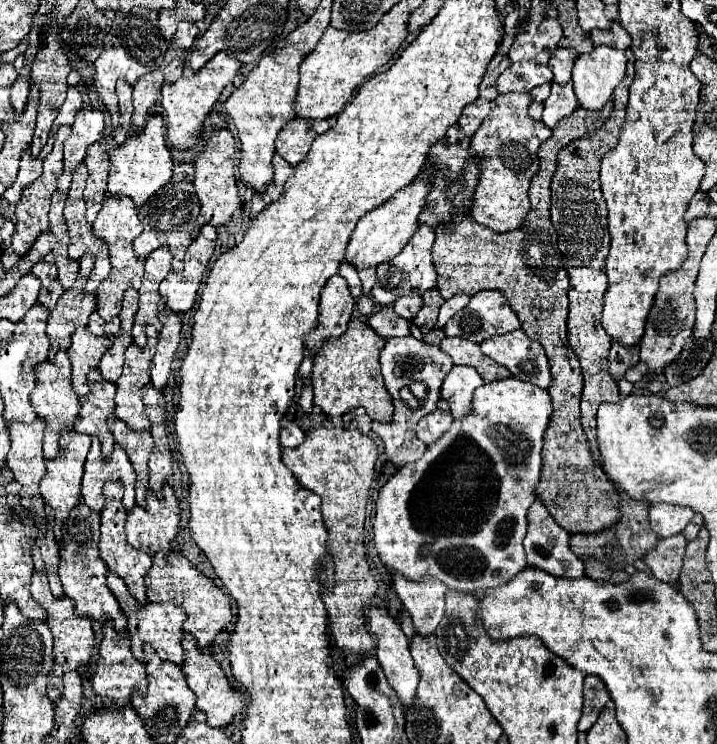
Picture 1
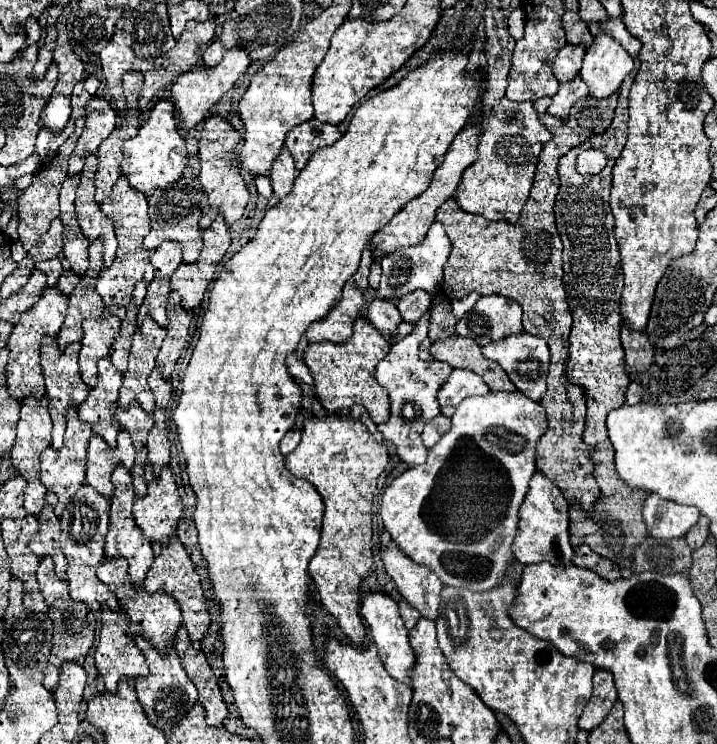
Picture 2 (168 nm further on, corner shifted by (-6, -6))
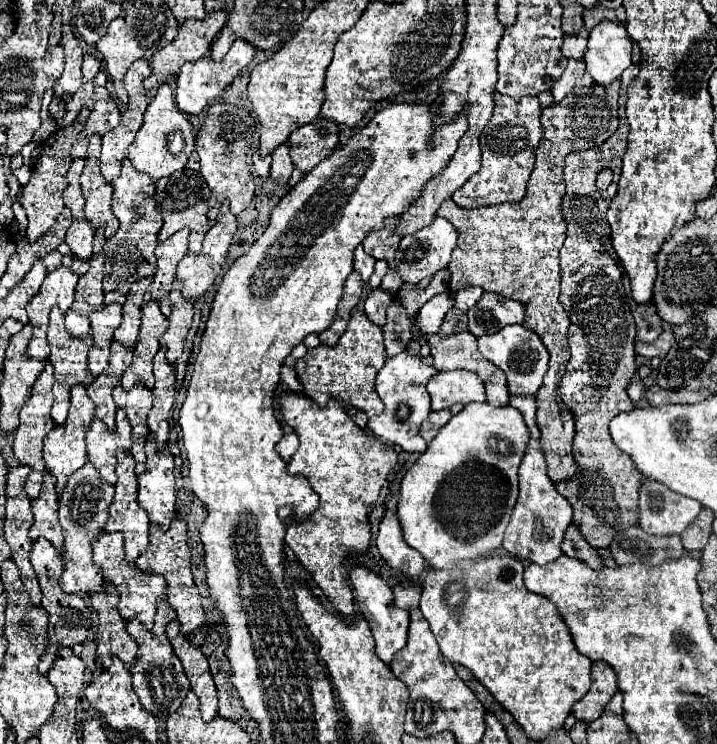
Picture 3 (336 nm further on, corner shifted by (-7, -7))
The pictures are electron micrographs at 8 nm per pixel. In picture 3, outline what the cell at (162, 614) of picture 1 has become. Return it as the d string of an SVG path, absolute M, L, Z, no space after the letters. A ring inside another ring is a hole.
M103 532L97 542L93 544L93 562L103 570L103 576L117 588L119 592L119 612L125 620L141 620L141 624L147 628L147 630L153 630L153 620L155 620L155 614L157 614L157 604L159 600L165 600L165 592L167 592L167 582L163 576L155 574L155 576L149 576L149 574L143 574L139 572L139 568L133 568L127 560L125 560L125 550L123 550L123 536L119 532L115 534L107 534Z

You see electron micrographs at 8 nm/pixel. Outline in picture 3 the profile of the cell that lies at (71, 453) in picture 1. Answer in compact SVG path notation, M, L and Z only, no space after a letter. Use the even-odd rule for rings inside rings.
M73 386L71 388L71 408L67 422L63 426L55 426L47 436L45 436L45 446L43 446L43 456L45 456L45 470L57 478L57 496L65 490L67 478L77 472L81 466L87 462L87 450L85 450L85 436L89 430L89 424L95 418L95 408L93 402L89 400L85 386Z

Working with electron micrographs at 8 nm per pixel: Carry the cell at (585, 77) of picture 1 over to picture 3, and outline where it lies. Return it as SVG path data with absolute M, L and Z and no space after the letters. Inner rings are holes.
M601 22L589 32L589 46L583 58L595 84L611 84L631 66L631 38L623 24Z

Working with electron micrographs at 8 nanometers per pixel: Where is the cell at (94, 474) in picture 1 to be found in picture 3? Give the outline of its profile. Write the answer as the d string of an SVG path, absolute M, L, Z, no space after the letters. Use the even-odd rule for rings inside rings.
M117 410L115 432L105 428L105 424L101 420L93 420L93 424L87 432L89 462L97 468L99 476L109 484L117 482L117 476L115 476L117 450L125 450L125 452L131 450L131 426L129 426L129 420L123 410Z

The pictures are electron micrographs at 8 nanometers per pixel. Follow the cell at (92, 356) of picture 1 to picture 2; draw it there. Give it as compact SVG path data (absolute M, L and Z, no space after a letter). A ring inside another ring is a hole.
M116 315L100 319L84 319L84 339L80 351L80 373L82 379L94 387L96 385L96 361L110 353L112 339L120 333L121 321Z

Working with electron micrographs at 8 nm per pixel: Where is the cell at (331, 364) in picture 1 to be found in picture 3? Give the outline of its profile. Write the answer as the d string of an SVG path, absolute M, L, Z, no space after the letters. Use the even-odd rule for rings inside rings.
M361 308L351 312L351 320L347 324L345 334L341 336L337 346L317 346L307 350L307 354L297 360L295 372L303 384L305 394L317 402L319 406L327 406L329 400L339 400L343 404L351 404L363 410L367 416L381 414L381 398L375 390L375 376L385 364L387 354L383 346L383 332L375 326Z

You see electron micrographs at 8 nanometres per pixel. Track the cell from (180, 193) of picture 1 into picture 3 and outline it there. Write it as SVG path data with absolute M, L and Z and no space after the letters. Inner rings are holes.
M183 168L181 172L175 172L169 178L161 178L157 182L157 192L155 192L155 202L157 208L163 216L163 228L159 230L159 242L167 240L171 234L175 234L181 228L189 228L191 236L189 236L189 252L201 252L201 244L203 244L203 236L207 234L209 226L209 218L207 218L207 202L209 202L209 186L203 180L199 170L191 170L191 168Z

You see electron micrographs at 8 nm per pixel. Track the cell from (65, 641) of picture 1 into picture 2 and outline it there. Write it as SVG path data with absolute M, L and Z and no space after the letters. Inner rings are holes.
M50 555L40 559L38 583L40 583L40 591L42 591L42 595L46 599L46 605L48 605L48 617L54 623L54 645L52 645L54 661L56 663L78 661L80 657L84 657L88 653L88 649L92 647L92 641L94 641L94 625L96 625L96 621L94 621L92 611L84 603L72 601L68 597L68 583L64 579L56 577L54 563L52 563Z

